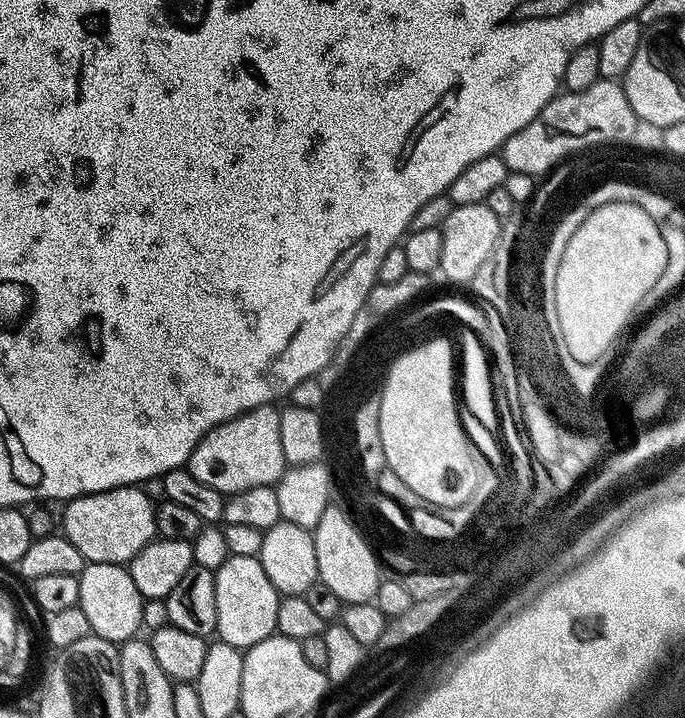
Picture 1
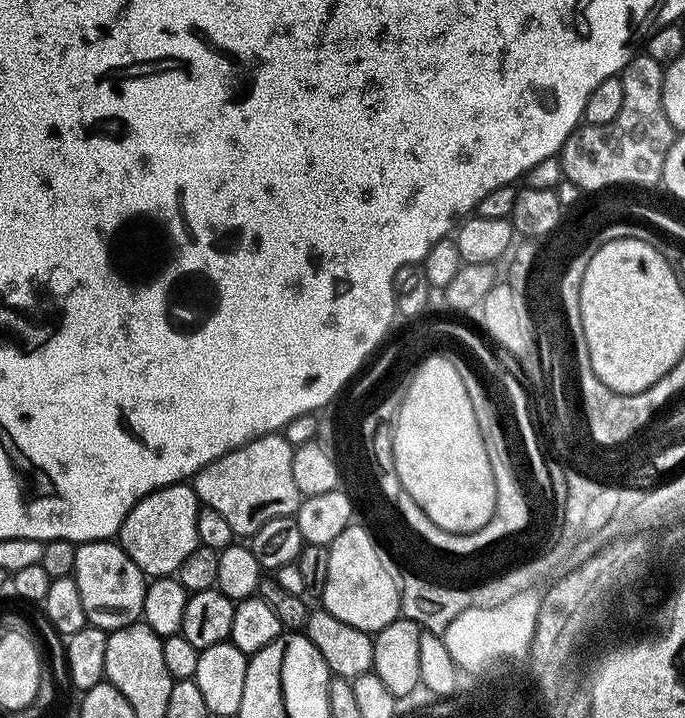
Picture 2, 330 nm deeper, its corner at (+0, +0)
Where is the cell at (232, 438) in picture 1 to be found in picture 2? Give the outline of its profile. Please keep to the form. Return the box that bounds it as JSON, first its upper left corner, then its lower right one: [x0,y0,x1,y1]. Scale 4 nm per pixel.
[191,434,302,538]

